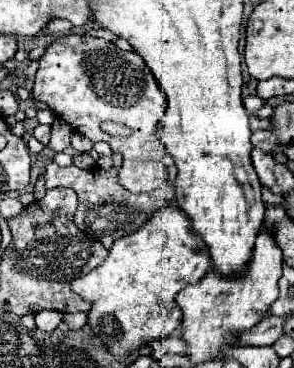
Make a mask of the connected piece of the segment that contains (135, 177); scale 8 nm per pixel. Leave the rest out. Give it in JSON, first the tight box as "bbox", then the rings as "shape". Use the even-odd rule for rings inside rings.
{"bbox":[31,35,167,193],"shape":[[[67,35],[59,37],[55,43],[47,47],[47,53],[39,59],[39,69],[35,77],[35,87],[31,91],[33,99],[47,103],[65,123],[69,123],[75,131],[89,137],[93,143],[105,141],[109,143],[111,151],[123,155],[123,167],[119,171],[119,183],[127,187],[133,193],[143,191],[155,191],[167,181],[167,171],[161,163],[161,155],[165,153],[165,147],[157,133],[157,123],[161,121],[167,101],[165,93],[161,91],[155,75],[145,65],[145,61],[133,53],[133,51],[121,51],[111,41],[95,39],[91,35]],[[105,121],[113,121],[119,125],[125,125],[131,129],[131,135],[127,137],[113,137],[101,131],[101,125]]]}

